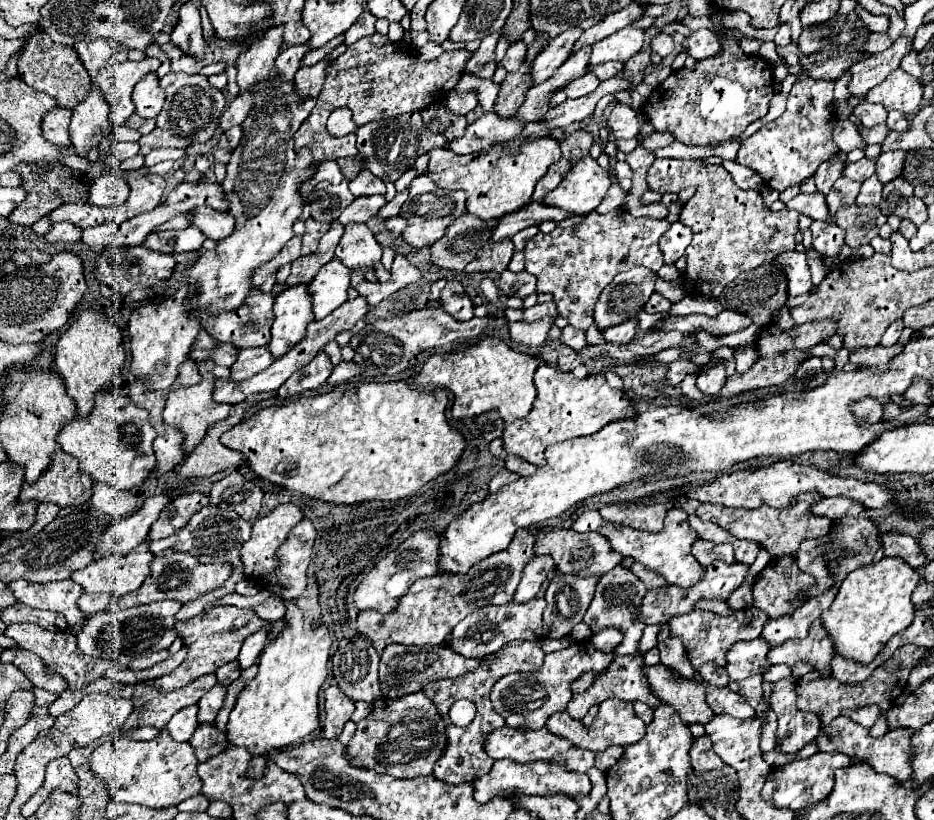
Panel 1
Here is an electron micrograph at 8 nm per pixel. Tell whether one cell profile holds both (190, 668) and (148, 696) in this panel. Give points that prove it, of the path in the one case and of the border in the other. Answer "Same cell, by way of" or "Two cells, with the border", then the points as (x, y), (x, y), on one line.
Two cells, with the border (146, 682), (146, 684), (150, 684), (150, 686), (155, 687), (161, 693), (170, 693), (185, 687), (185, 685), (192, 683), (195, 679), (215, 672)

